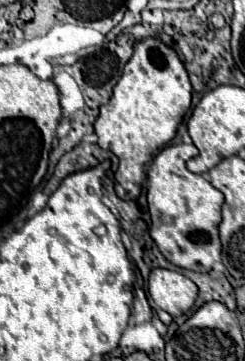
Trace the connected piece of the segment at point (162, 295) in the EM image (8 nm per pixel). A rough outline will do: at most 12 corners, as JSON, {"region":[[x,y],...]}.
{"region":[[153,269],[147,289],[173,317],[187,313],[197,285],[183,273]]}

